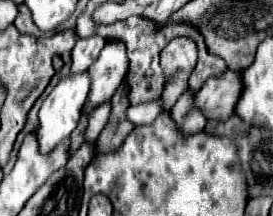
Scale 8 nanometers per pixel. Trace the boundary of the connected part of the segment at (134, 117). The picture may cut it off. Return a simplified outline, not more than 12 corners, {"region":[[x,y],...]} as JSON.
{"region":[[162,100],[126,110],[132,124],[152,124],[162,112]]}

